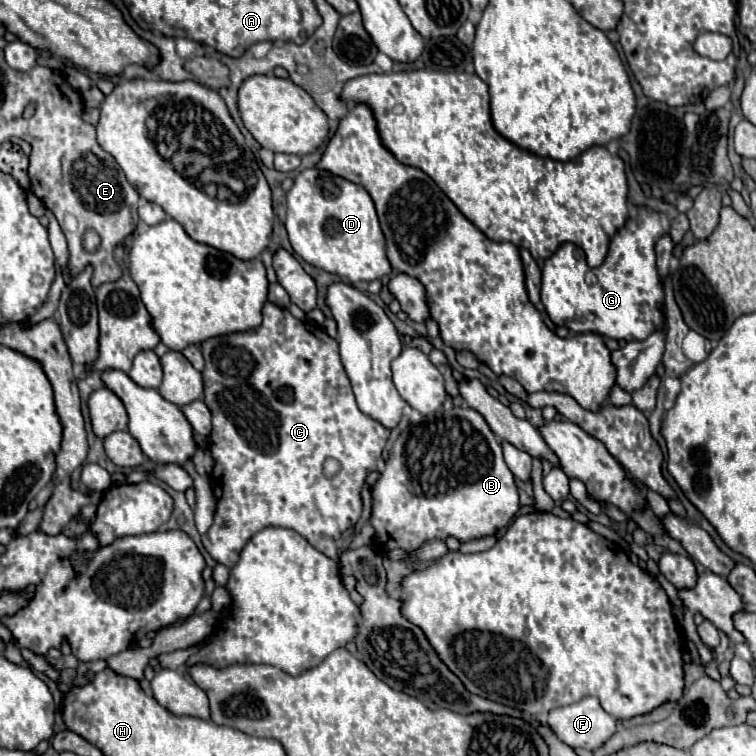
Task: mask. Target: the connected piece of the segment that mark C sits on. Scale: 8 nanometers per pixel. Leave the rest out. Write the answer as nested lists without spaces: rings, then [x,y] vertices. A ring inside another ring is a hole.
[[[270,302],[264,306],[262,316],[262,326],[254,332],[210,338],[200,346],[206,360],[202,372],[204,402],[212,412],[210,452],[216,460],[214,472],[210,474],[216,514],[214,524],[202,536],[202,544],[216,562],[232,568],[244,544],[258,530],[282,526],[296,530],[316,550],[338,560],[342,532],[352,528],[362,516],[360,488],[366,470],[376,468],[390,430],[358,408],[334,338],[318,324],[300,322],[286,308]],[[326,458],[340,462],[340,470],[332,478],[322,472]]]

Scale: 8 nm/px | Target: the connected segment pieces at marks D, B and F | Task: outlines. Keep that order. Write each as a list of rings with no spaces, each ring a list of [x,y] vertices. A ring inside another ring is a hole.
[[[310,168],[296,176],[286,200],[286,230],[290,244],[308,264],[336,274],[350,284],[372,282],[392,274],[374,202],[362,186],[334,174],[330,178],[326,172]]]
[[[460,406],[460,408],[454,408],[454,416],[452,418],[444,418],[442,414],[424,416],[418,424],[410,424],[406,430],[400,432],[398,440],[394,442],[394,446],[390,450],[390,458],[388,458],[388,464],[386,464],[384,472],[378,476],[378,480],[372,486],[372,516],[370,516],[370,524],[376,530],[376,544],[382,548],[382,552],[404,550],[406,552],[406,562],[410,562],[410,560],[416,560],[416,556],[414,556],[416,550],[420,550],[426,542],[432,542],[432,540],[444,540],[446,542],[452,536],[458,542],[468,542],[468,540],[492,536],[498,530],[504,530],[510,524],[510,520],[516,516],[518,510],[520,510],[518,488],[516,488],[512,472],[508,470],[508,466],[506,466],[506,462],[502,458],[500,442],[494,438],[494,432],[490,430],[490,426],[486,424],[486,420],[476,410],[472,410],[468,406]]]
[[[586,696],[570,706],[554,708],[548,714],[554,734],[570,748],[596,750],[616,732],[616,720],[606,714],[598,698]]]

